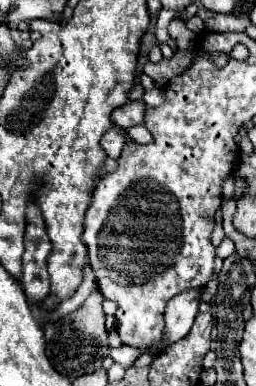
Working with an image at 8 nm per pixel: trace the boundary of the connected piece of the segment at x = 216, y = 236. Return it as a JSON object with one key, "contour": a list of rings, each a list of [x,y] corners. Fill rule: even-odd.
{"contour":[[[221,207],[215,213],[215,227],[211,234],[211,242],[215,248],[217,248],[225,237],[223,230],[223,218]]]}

